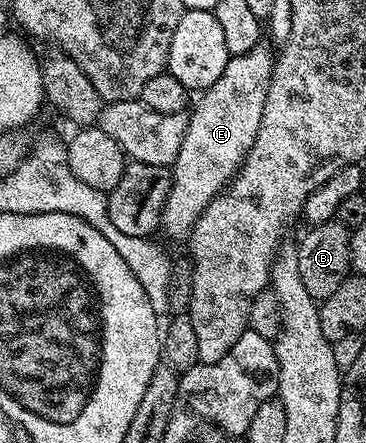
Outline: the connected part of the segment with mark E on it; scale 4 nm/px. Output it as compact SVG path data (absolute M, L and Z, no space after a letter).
M265 44L230 57L227 68L223 68L223 76L198 97L201 99L197 107L195 102L188 111L189 123L183 136L183 148L179 148L179 156L172 164L173 183L161 210L160 229L163 234L165 230L167 237L188 239L207 204L211 204L211 200L215 200L215 196L237 175L259 132L259 120L263 120L263 104L267 100L274 61L274 51L269 51Z

